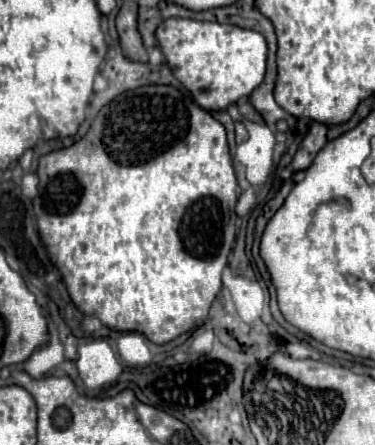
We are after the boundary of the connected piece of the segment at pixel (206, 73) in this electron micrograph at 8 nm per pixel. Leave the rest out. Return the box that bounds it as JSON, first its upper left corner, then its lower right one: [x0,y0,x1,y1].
[156,17,266,111]

